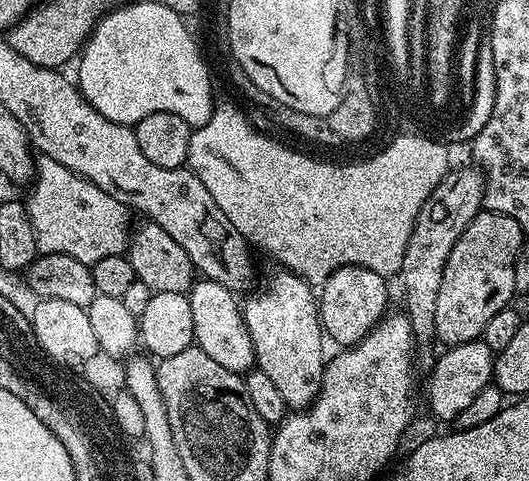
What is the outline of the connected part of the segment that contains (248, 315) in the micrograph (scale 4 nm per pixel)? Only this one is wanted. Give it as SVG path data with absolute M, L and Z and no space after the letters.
M274 269L264 285L266 291L247 294L241 304L244 325L248 325L248 337L252 337L254 362L257 370L274 382L287 408L305 409L318 396L327 365L322 359L324 332L318 320L316 291L305 279L285 269Z

